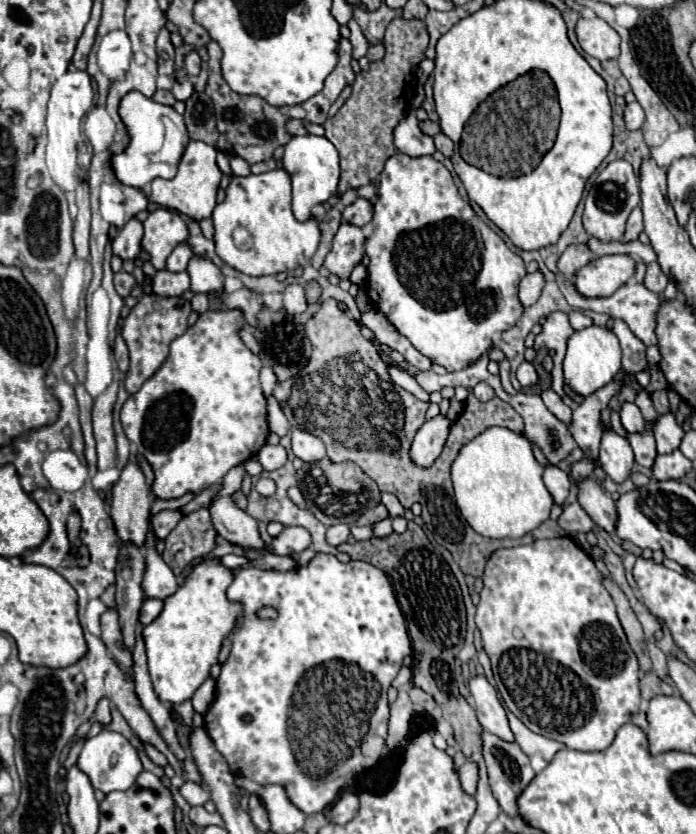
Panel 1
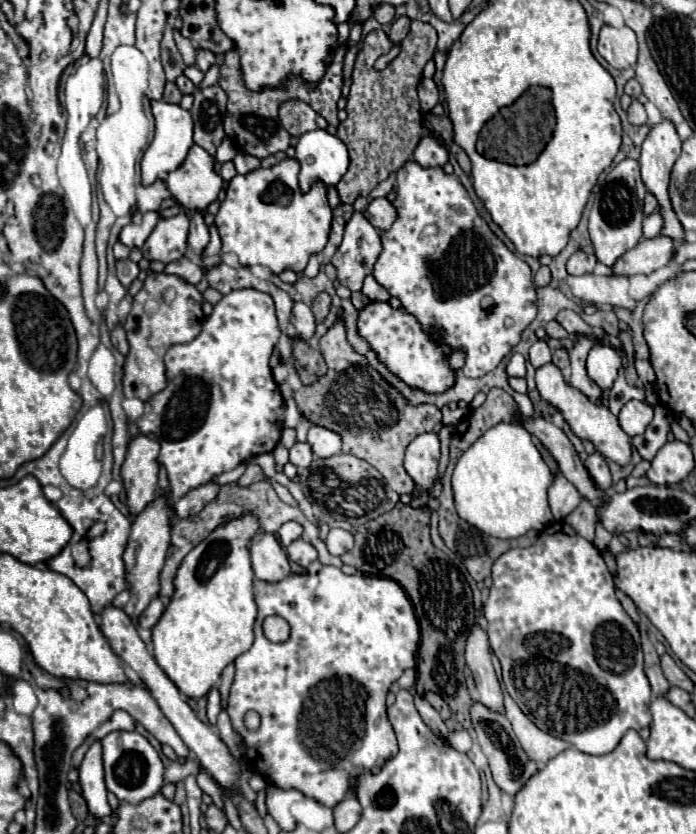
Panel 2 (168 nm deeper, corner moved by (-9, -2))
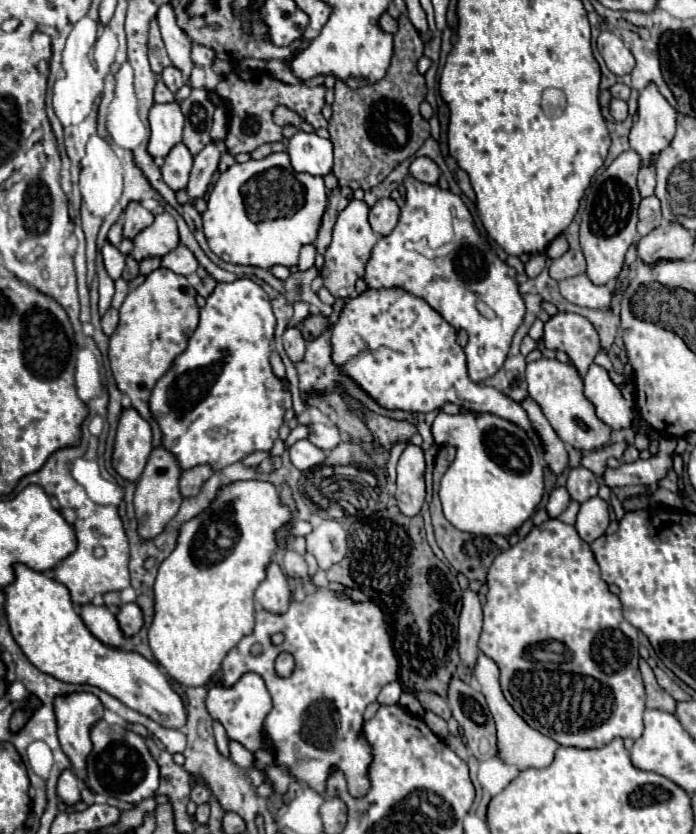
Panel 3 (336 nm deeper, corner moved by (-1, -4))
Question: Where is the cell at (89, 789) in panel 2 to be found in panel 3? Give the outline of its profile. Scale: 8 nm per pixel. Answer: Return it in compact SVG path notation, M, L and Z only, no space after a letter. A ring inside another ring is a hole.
M87 692L55 698L59 742L71 760L75 776L81 780L85 780L85 758L93 750L91 728L93 722L101 722L103 712L105 708L99 698Z

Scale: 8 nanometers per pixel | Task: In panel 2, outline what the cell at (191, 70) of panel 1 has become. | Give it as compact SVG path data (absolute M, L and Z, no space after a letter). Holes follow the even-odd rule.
M197 50L197 68L201 72L207 72L209 66L215 62L215 54L209 50Z

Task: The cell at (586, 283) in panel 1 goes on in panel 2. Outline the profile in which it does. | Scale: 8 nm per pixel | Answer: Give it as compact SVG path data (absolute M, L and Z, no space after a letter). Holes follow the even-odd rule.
M655 236L641 240L635 248L625 252L613 266L613 274L651 274L665 268L673 260L673 240L669 236Z

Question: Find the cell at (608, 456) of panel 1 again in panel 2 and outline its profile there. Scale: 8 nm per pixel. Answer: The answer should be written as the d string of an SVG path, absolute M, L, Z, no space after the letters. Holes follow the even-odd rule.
M545 364L545 366L537 368L535 382L537 382L537 390L539 390L541 398L563 414L563 418L567 420L571 432L577 438L593 442L597 452L601 452L605 458L609 458L609 460L613 460L613 462L617 462L621 466L631 460L631 438L619 428L617 416L613 416L607 406L591 402L583 392L579 392L577 388L567 384L561 370L555 364Z

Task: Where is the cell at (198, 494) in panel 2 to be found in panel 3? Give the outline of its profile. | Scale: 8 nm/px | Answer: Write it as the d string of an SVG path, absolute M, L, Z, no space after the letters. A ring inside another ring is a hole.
M195 466L191 470L185 470L181 474L181 480L179 480L181 496L183 498L193 498L193 494L199 494L201 486L209 478L209 474L213 474L213 470L209 466Z

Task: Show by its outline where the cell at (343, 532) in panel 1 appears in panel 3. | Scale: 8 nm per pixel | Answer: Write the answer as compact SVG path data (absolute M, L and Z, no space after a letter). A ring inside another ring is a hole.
M325 520L305 538L307 550L317 558L317 564L323 570L327 570L335 562L341 562L347 552L347 534L335 520Z

